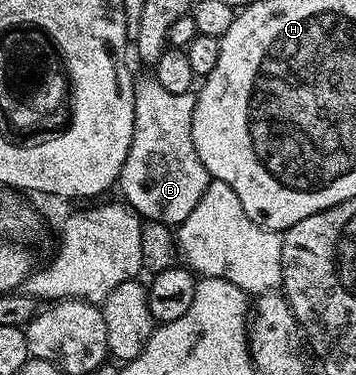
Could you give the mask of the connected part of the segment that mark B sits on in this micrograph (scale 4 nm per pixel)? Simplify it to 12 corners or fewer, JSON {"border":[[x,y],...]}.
{"border":[[150,133],[158,161],[128,161],[126,204],[177,227],[210,186],[192,133]]}

